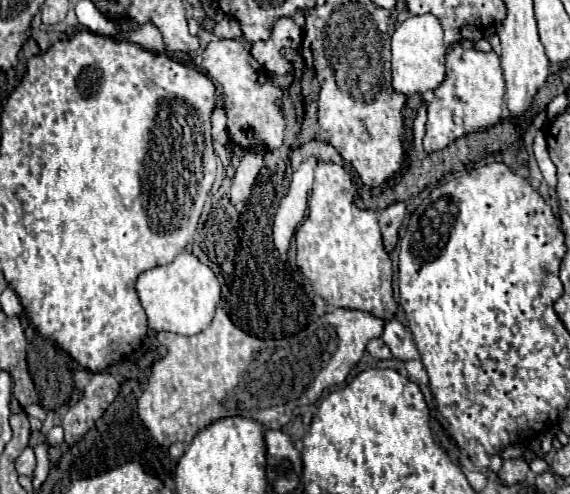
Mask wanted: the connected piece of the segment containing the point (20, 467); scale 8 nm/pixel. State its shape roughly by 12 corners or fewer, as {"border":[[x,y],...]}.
{"border":[[26,450],[16,460],[16,472],[32,476],[36,466],[34,450]]}

